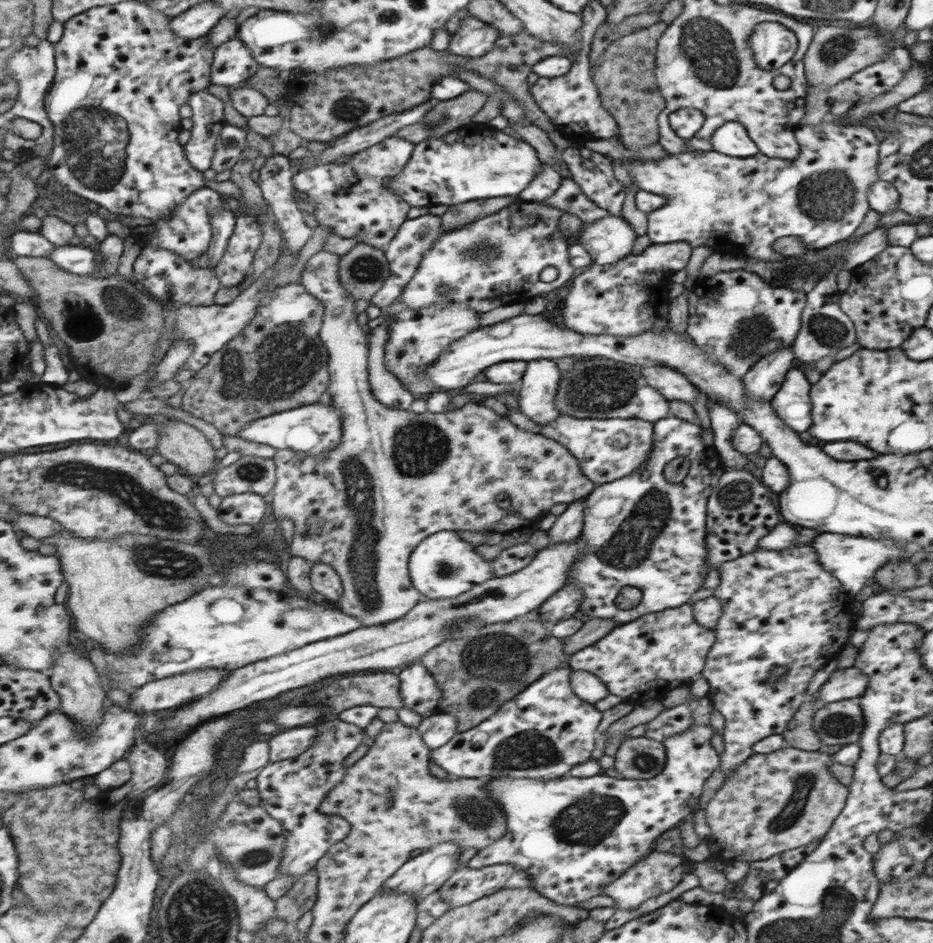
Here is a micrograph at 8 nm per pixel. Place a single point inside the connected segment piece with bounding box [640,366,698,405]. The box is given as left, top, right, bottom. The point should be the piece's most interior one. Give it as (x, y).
(675, 386)

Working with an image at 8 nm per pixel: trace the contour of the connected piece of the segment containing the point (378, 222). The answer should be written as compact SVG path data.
M393 135L358 152L346 164L325 164L296 173L295 187L320 203L318 224L329 227L334 234L357 237L362 243L385 250L401 230L411 207L390 188L389 178L404 171L414 150L414 143Z

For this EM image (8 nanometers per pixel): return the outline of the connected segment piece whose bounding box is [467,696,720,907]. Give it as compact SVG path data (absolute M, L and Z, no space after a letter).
M706 696L698 700L696 706L692 710L692 719L694 724L690 730L682 732L682 734L676 734L666 738L663 741L665 747L668 749L668 762L664 770L660 775L656 775L651 779L644 780L632 780L626 777L616 778L608 775L598 774L596 776L589 777L558 777L555 779L540 780L526 778L514 778L514 777L492 777L489 778L491 786L488 786L488 794L490 799L494 799L502 806L502 809L506 812L506 817L509 822L509 830L506 830L506 834L502 835L500 840L490 844L485 850L478 851L472 859L468 862L468 868L482 868L489 867L495 864L510 863L516 865L516 867L524 869L524 872L530 875L530 880L533 881L532 888L538 891L540 895L564 906L580 906L579 902L584 902L593 896L602 894L602 887L610 886L610 883L614 882L614 879L618 879L618 875L625 874L626 870L630 870L630 867L634 866L634 863L642 862L642 859L646 858L646 855L650 854L650 851L654 851L654 840L662 833L674 828L678 822L682 822L684 818L688 817L694 808L696 808L696 802L698 802L698 796L702 794L702 784L706 782L706 778L714 772L714 768L720 764L720 756L718 752L710 746L710 736L712 736L712 730L708 726L708 720L710 720L710 707L713 704L711 697Z

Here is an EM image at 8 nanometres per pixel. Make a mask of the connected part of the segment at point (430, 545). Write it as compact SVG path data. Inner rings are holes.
M440 531L422 540L409 557L409 574L412 585L423 598L432 600L456 599L495 578L492 561L483 560L474 544L462 540L456 531Z

